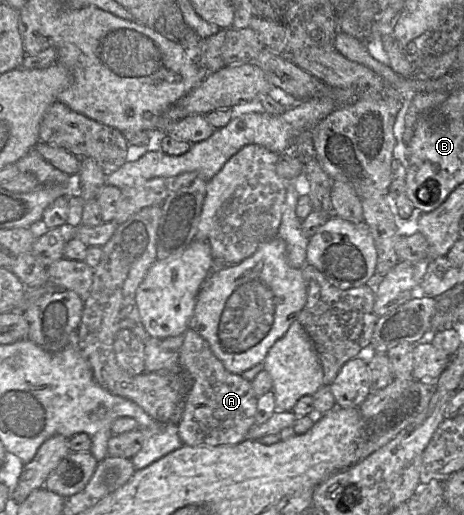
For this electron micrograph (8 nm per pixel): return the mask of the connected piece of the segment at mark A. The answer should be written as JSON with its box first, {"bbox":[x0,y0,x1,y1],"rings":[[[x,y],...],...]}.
{"bbox":[177,327,258,445],"rings":[[[190,327],[184,333],[178,354],[181,368],[192,378],[192,386],[183,399],[182,416],[177,425],[183,445],[232,445],[246,439],[249,429],[255,424],[258,400],[251,382],[241,374],[226,370],[208,342],[194,328]]]}

